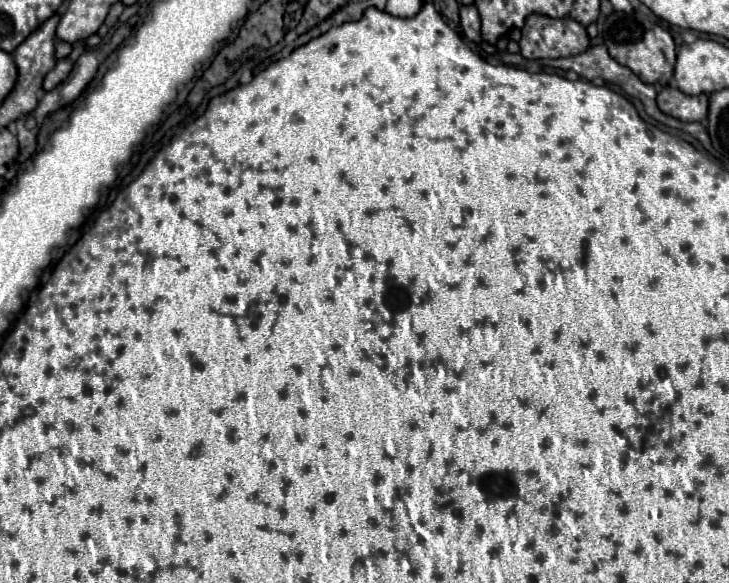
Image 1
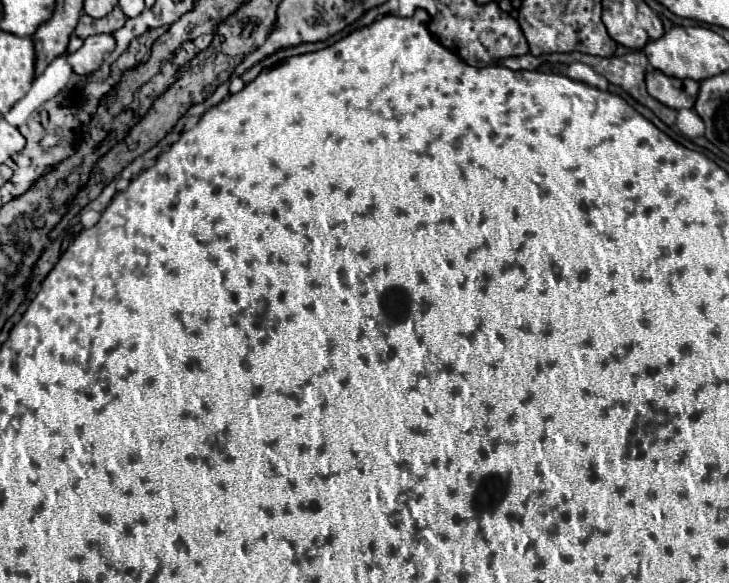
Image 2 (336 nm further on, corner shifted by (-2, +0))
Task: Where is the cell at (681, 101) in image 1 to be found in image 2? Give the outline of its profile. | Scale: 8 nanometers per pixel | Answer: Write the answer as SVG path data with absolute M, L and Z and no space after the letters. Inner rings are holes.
M660 70L646 72L646 88L652 98L660 100L662 104L680 110L680 108L692 108L698 98L700 84L696 80L680 80L666 76Z

